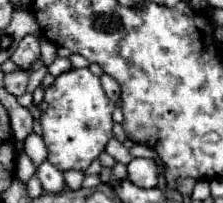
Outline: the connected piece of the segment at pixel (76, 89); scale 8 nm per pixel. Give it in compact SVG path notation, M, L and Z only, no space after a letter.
M72 69L56 77L54 85L46 89L44 101L48 109L42 113L40 123L44 131L44 143L48 149L48 161L60 171L88 169L88 165L104 151L112 139L112 111L114 103L106 97L100 77L92 75L90 69Z

